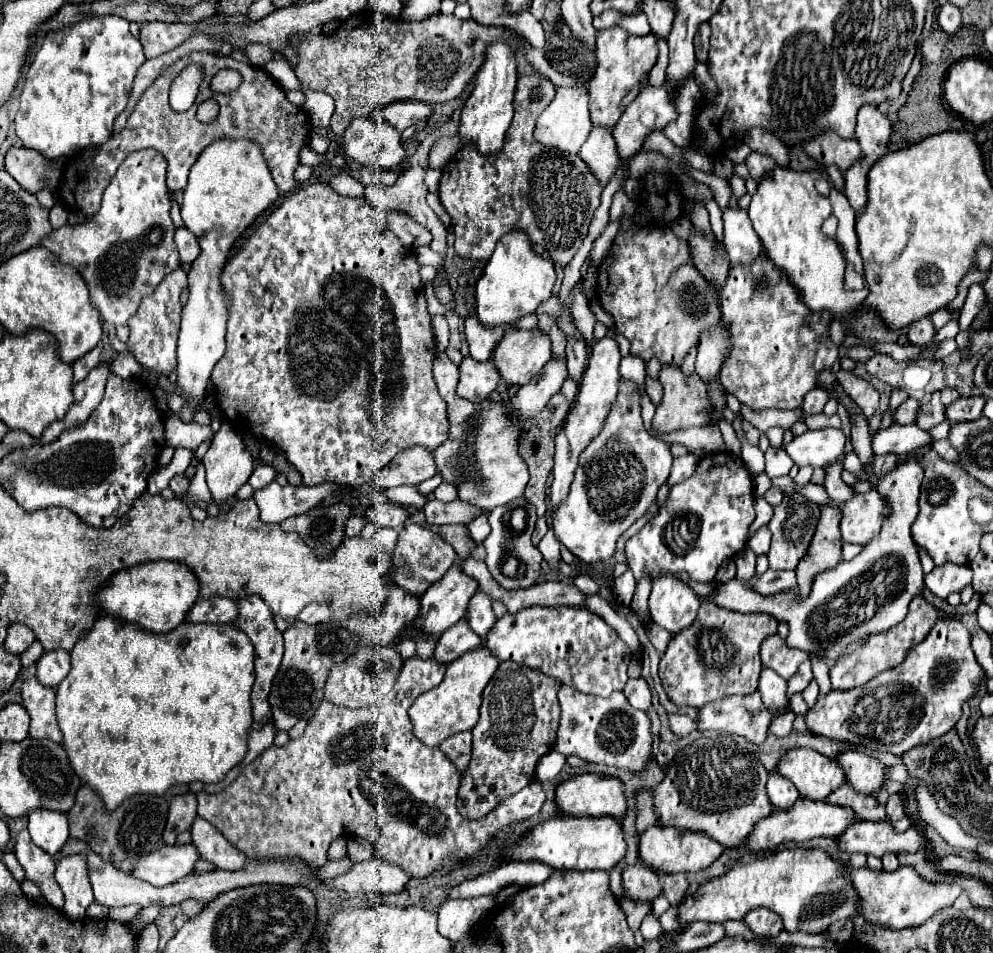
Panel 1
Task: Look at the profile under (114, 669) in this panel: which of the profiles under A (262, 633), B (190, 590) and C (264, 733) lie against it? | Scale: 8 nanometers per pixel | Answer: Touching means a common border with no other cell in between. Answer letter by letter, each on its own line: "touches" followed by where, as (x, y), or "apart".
A: touches (253, 667)
B: touches (139, 626)
C: touches (247, 741)

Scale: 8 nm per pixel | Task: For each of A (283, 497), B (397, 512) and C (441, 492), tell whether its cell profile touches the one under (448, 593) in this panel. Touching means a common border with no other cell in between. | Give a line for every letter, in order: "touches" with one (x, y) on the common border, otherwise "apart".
A: apart
B: apart
C: apart

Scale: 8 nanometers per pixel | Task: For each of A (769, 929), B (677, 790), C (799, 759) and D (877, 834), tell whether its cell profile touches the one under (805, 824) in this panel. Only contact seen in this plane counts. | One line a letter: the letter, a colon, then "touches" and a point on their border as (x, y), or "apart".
A: apart
B: touches (754, 826)
C: touches (811, 799)
D: touches (844, 830)

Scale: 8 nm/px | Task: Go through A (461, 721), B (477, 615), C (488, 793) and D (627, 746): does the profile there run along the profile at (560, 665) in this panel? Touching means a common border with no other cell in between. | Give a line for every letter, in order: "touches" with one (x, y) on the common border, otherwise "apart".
A: touches (491, 653)
B: touches (489, 628)
C: touches (534, 668)
D: touches (590, 693)

